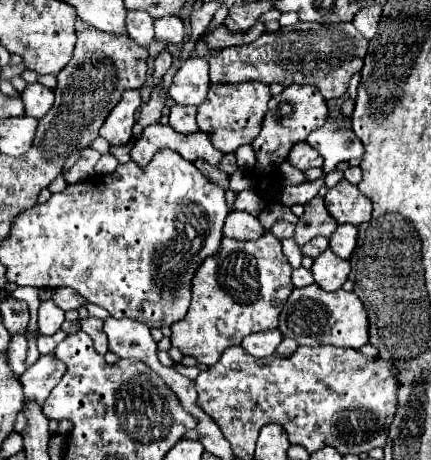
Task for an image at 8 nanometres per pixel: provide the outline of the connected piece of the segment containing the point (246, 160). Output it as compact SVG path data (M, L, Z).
M242 146L242 148L238 148L236 158L238 158L238 166L240 166L240 168L252 168L252 166L256 164L256 156L254 156L252 146Z

